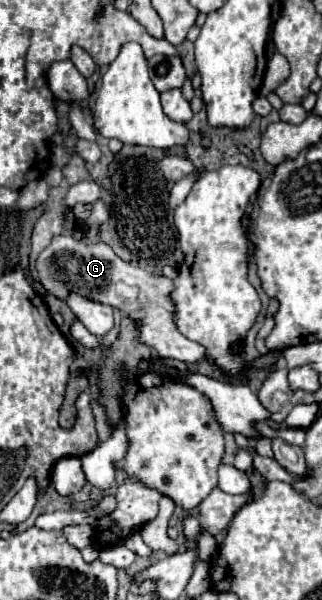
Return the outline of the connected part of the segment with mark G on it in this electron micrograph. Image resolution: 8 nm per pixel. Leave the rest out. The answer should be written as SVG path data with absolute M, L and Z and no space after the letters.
M56 235L52 243L38 255L36 271L46 293L60 301L66 301L66 297L74 291L86 299L110 305L126 313L138 329L140 343L152 347L158 357L170 357L184 363L196 363L204 359L202 347L180 335L180 331L174 327L174 321L170 319L174 307L170 307L170 299L166 299L166 295L174 289L172 279L140 267L132 267L130 263L122 261L110 245L102 241L84 243L72 235Z

